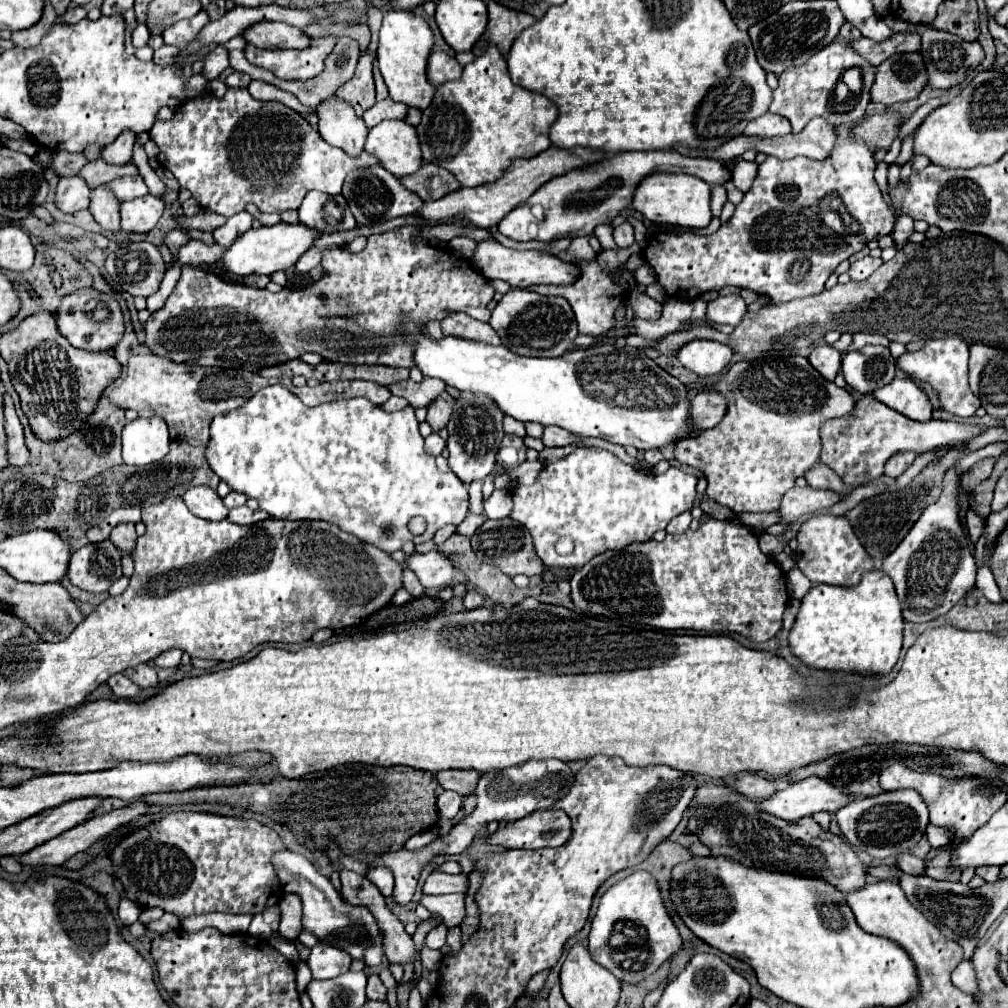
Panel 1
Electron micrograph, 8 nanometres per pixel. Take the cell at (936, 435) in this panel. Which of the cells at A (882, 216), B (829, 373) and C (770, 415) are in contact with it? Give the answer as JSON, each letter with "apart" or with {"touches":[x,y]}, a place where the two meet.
{"A":"apart","B":"apart","C":{"touches":[824,422]}}

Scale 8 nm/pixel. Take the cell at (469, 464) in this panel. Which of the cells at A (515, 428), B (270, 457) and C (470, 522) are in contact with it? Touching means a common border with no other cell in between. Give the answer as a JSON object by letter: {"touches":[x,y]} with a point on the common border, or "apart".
{"A":{"touches":[502,425]},"B":{"touches":[458,478]},"C":"apart"}

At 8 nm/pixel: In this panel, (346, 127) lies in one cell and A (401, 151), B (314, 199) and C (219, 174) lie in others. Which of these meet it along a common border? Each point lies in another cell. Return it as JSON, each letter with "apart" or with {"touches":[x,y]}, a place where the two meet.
{"A":{"touches":[365,140]},"B":"apart","C":{"touches":[337,147]}}

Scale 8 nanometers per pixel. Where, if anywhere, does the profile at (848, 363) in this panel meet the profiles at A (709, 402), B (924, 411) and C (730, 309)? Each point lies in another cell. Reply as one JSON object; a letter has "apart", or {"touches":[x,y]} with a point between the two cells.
{"A":"apart","B":{"touches":[882,386]},"C":"apart"}

